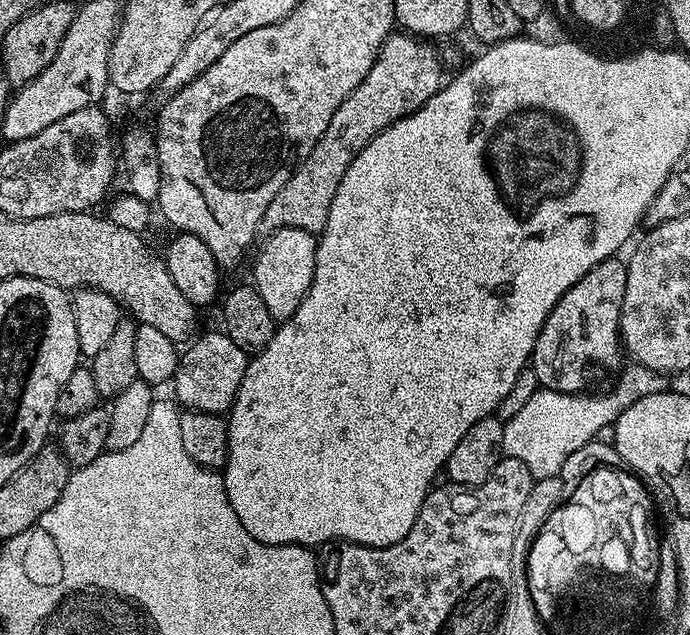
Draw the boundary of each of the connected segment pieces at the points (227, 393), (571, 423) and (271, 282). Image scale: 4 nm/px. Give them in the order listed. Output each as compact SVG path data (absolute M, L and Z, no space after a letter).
M223 330L208 332L205 336L197 335L180 352L180 364L176 367L174 377L174 399L177 405L194 412L227 413L248 368L249 359L249 353L242 351Z
M637 362L629 365L629 368L627 365L615 377L617 380L612 392L604 392L601 396L537 387L536 393L512 417L507 417L503 421L503 455L522 461L526 465L526 470L530 470L533 481L551 476L559 477L563 464L570 454L595 441L603 428L611 429L619 416L627 408L634 406L634 402L638 402L638 398L646 398L650 394L665 391L665 377L661 373Z
M278 228L267 235L256 256L250 280L256 285L258 294L262 294L266 310L270 310L276 321L283 322L292 317L298 306L302 306L302 298L306 298L306 290L310 290L318 240L313 233L297 228Z

